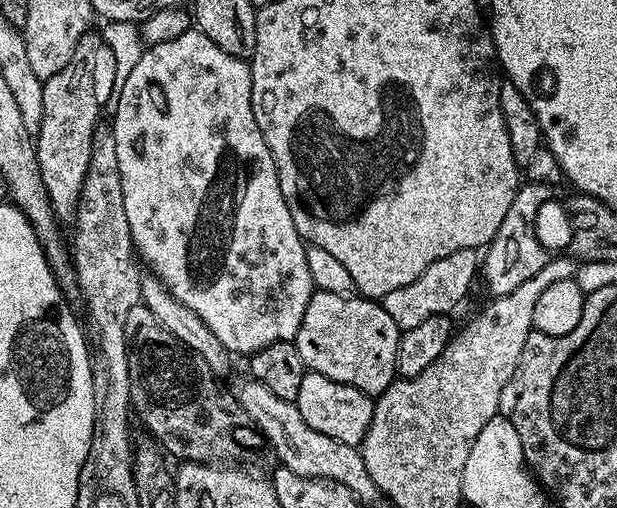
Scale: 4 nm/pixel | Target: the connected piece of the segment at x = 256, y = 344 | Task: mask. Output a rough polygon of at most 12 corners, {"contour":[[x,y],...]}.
{"contour":[[145,47],[110,121],[136,255],[233,354],[308,248],[249,61]]}

